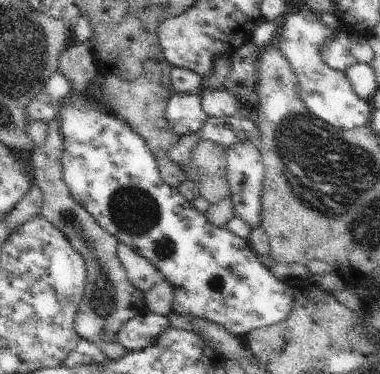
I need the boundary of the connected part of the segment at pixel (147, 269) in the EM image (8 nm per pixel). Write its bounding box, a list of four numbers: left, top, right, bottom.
[116,242,164,293]

